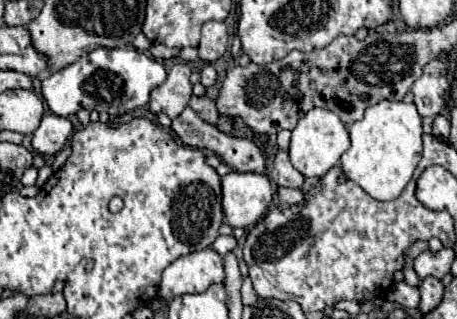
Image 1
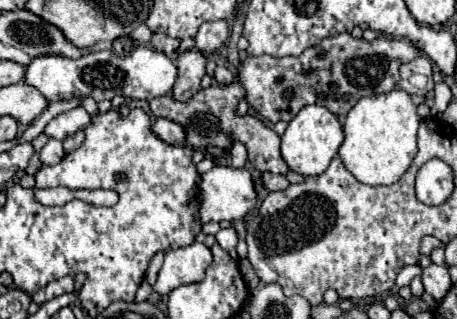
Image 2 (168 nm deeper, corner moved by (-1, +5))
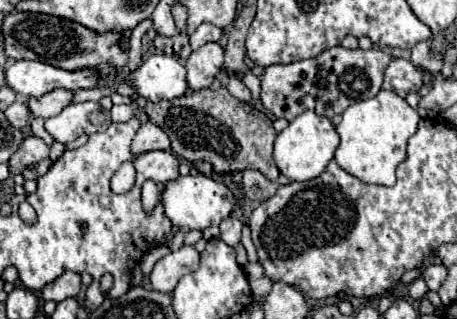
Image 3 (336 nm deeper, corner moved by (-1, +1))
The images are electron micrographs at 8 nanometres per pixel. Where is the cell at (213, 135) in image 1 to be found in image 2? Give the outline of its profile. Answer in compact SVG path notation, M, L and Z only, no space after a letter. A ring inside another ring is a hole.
M158 118L154 124L152 124L152 130L156 136L160 136L164 142L168 144L184 144L186 142L186 136L184 136L184 126L182 124L176 124L174 120L168 120L168 118Z

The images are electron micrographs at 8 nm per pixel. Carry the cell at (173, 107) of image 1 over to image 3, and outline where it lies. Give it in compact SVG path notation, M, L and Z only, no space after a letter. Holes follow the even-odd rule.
M208 42L200 50L192 52L186 60L188 86L192 90L202 90L212 84L224 62L224 48L218 42Z

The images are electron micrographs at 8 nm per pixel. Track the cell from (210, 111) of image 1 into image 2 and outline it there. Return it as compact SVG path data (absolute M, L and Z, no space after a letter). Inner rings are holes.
M232 82L228 86L210 86L206 90L196 92L186 102L176 102L170 96L160 96L150 102L150 110L154 116L162 116L168 120L174 120L184 126L186 130L186 142L192 148L206 148L206 146L220 146L230 150L234 140L244 142L248 150L248 160L260 170L260 172L272 172L272 174L288 174L288 164L284 162L280 154L280 136L264 126L258 118L252 116L236 116L236 106L244 96L244 88L238 82Z

